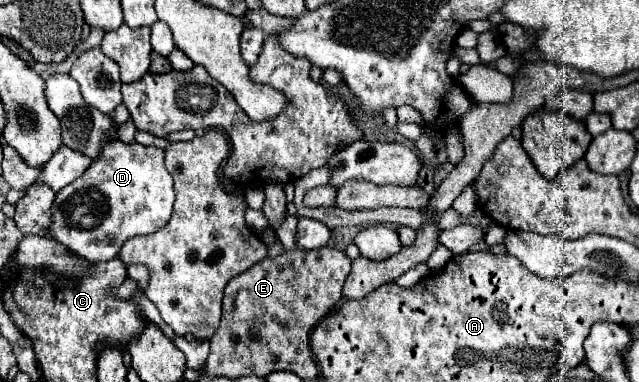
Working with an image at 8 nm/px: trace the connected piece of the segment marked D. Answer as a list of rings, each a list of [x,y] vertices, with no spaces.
[[[112,140],[92,166],[86,168],[82,178],[56,194],[48,238],[62,242],[90,262],[106,262],[118,254],[128,238],[162,228],[172,214],[174,196],[174,182],[164,166],[164,152],[160,148]]]

